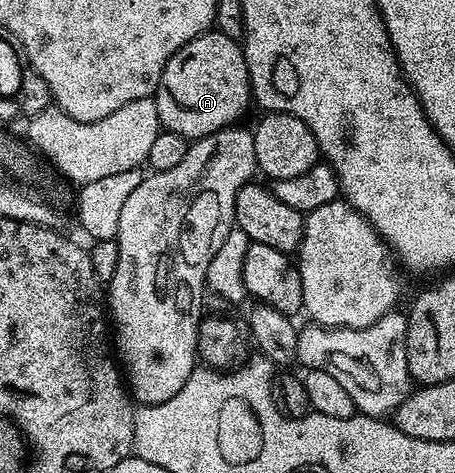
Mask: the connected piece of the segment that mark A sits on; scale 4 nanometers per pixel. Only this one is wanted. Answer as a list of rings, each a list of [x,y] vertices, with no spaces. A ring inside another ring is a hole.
[[[210,28],[195,36],[195,40],[183,44],[183,48],[179,48],[179,52],[175,52],[171,60],[167,60],[163,76],[157,85],[155,101],[162,127],[190,140],[205,138],[219,132],[224,126],[240,123],[245,109],[251,106],[249,61],[245,58],[242,43],[238,39],[223,36],[216,28]]]

